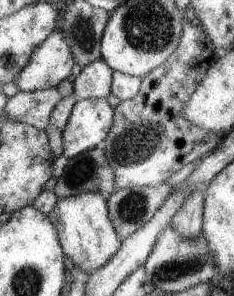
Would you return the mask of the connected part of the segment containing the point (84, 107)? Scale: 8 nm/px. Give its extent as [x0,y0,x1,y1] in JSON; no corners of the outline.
[63,99,114,159]

